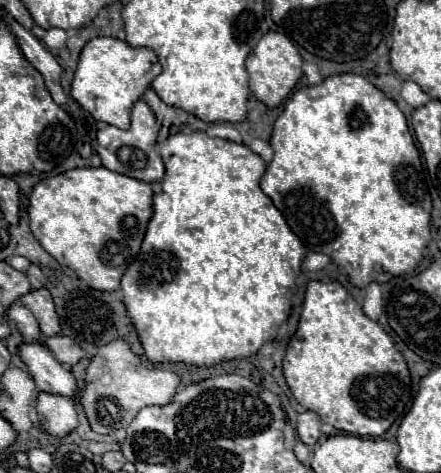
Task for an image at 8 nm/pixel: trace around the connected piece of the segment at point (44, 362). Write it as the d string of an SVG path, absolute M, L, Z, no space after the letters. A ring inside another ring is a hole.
M23 343L19 347L19 355L23 363L27 365L31 377L35 379L35 385L43 393L51 395L63 395L73 399L77 395L77 381L69 369L65 369L47 347L41 343Z

